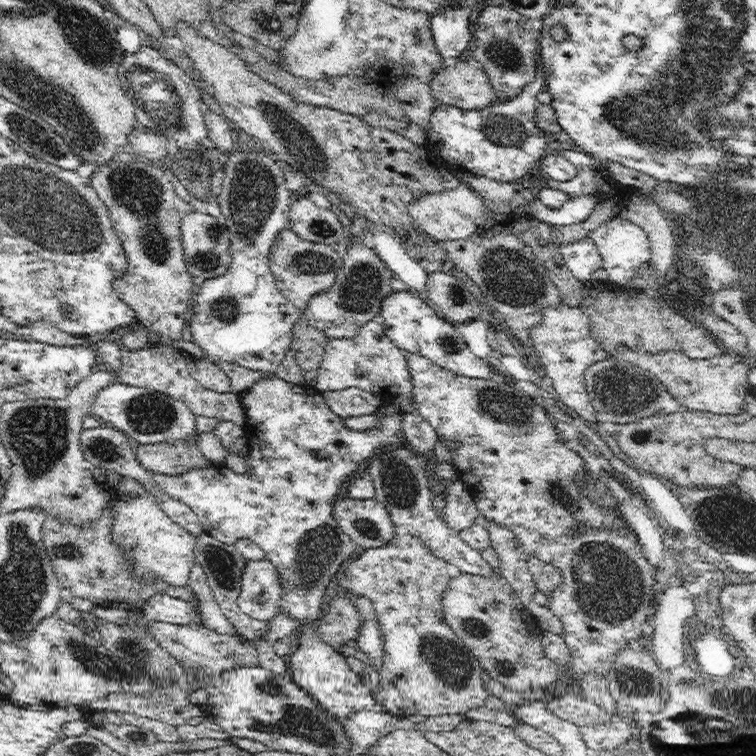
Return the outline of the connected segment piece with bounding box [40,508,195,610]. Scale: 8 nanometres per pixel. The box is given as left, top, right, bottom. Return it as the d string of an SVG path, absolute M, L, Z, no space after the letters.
M108 508L105 509L99 522L87 531L62 524L48 516L43 520L40 530L41 541L44 543L53 564L53 571L62 588L69 588L74 596L92 600L98 607L130 604L134 610L139 610L148 598L158 592L172 595L189 603L194 600L195 592L188 587L158 590L148 585L138 585L138 581L128 577L128 563L120 557L116 545L112 545L112 539L110 539Z

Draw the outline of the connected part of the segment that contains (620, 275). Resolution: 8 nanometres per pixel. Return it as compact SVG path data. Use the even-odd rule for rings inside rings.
M618 214L610 220L604 220L594 230L590 230L586 238L596 245L603 262L603 268L609 274L609 280L619 285L626 278L630 278L644 262L649 261L652 255L648 233L641 226L626 219L623 214Z

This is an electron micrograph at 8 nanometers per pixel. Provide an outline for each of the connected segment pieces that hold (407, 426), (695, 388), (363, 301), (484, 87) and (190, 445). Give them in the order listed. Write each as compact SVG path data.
M398 412L400 432L406 435L410 449L423 453L435 448L436 430L430 422L419 413Z
M622 350L622 352L618 352L618 355L614 356L624 358L624 360L630 363L639 365L648 370L652 375L658 377L667 388L668 393L679 403L680 408L690 411L713 412L714 414L738 414L742 412L742 408L744 408L748 400L748 395L752 392L747 376L753 370L753 365L743 362L736 355L721 354L711 357L709 360L689 360L684 355L673 354L672 352L666 352L666 354L644 354Z
M358 236L344 242L347 249L343 253L343 263L334 286L329 291L316 295L302 312L302 316L328 339L355 338L358 329L379 314L382 298L392 292L390 280L394 274L370 249L370 245L362 243L362 238Z
M458 60L454 66L438 70L427 82L438 105L470 110L484 108L495 101L488 77L476 62Z
M196 418L194 432L174 439L162 440L156 444L143 444L138 447L137 459L149 471L166 474L182 474L192 469L207 469L220 466L210 460L198 447L198 438L206 432L212 432L217 424L210 418Z

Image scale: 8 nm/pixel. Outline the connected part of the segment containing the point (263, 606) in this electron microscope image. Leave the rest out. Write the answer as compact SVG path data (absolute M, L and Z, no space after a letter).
M266 557L247 560L242 570L237 606L255 622L268 623L276 614L279 594L276 565Z

